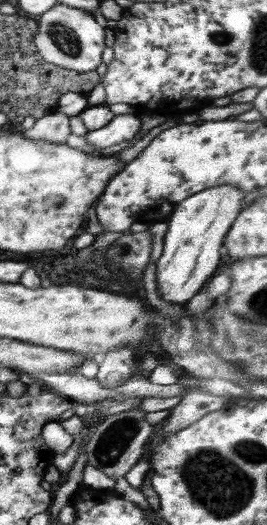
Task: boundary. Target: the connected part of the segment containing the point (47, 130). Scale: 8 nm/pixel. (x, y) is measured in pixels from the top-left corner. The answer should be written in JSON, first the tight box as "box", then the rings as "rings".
{"box":[19,110,70,143],"rings":[[[53,110],[38,118],[31,129],[25,131],[19,129],[19,133],[25,138],[36,141],[66,143],[67,136],[70,134],[70,120],[70,116]]]}

